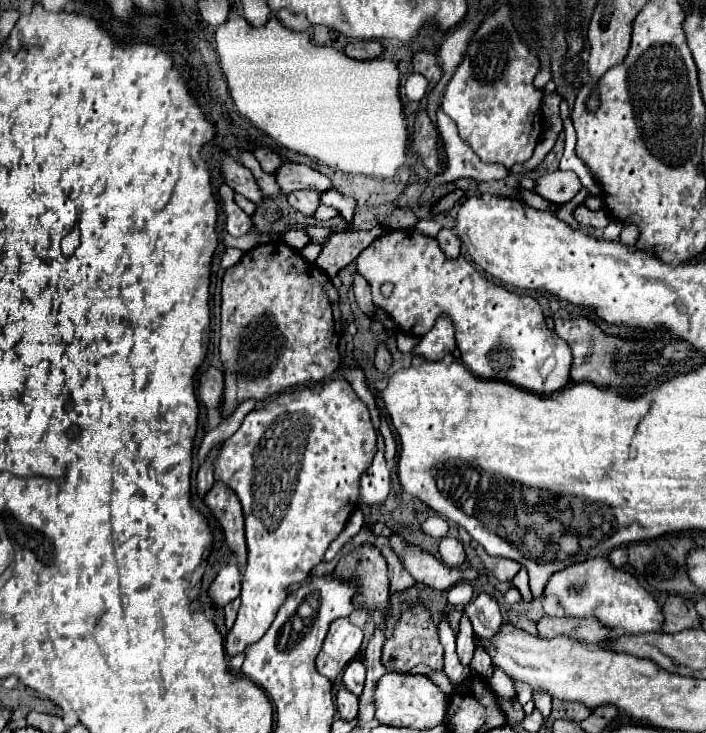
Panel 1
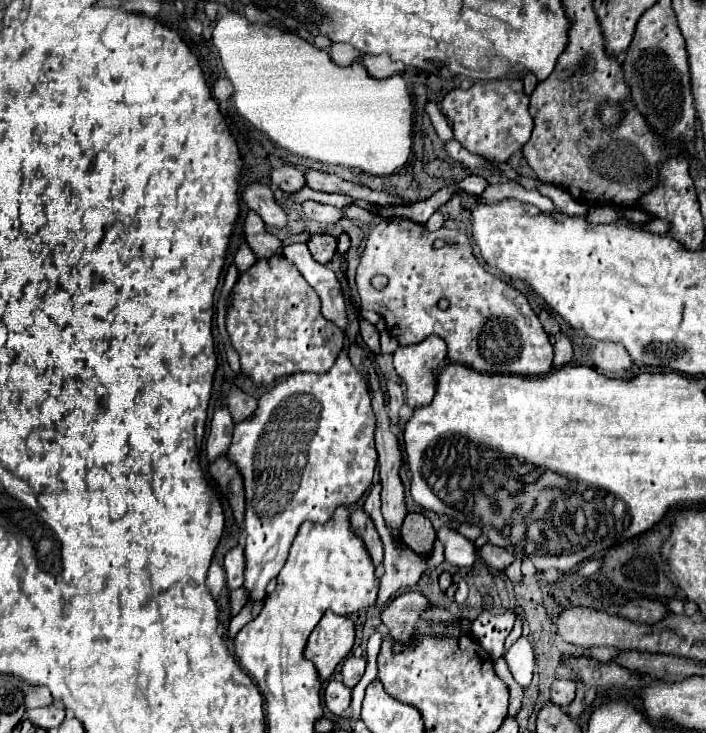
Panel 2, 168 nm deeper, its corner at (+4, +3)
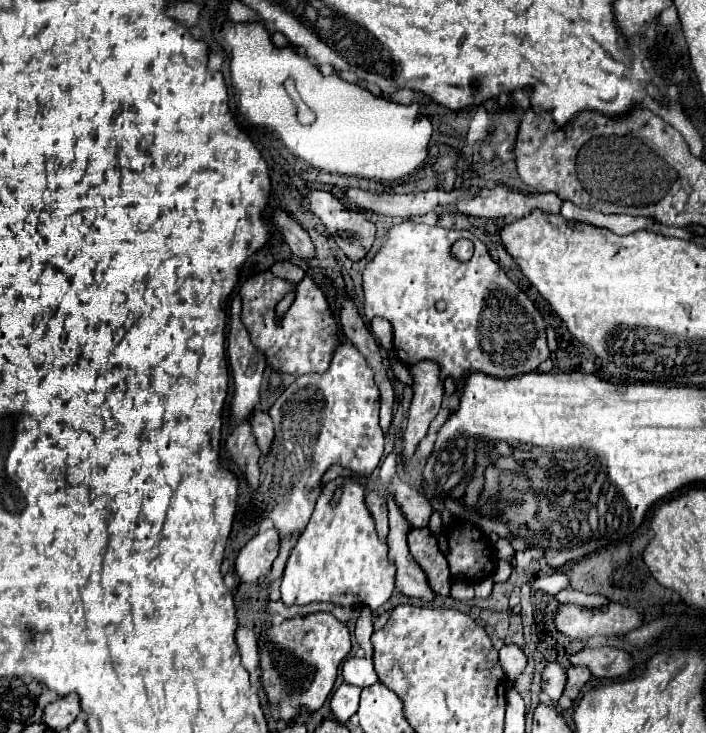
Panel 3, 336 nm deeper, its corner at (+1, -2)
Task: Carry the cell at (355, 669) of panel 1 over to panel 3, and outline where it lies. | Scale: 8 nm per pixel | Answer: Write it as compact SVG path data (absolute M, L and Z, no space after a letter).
M348 658L342 666L342 678L358 688L368 688L378 682L374 664L370 658Z

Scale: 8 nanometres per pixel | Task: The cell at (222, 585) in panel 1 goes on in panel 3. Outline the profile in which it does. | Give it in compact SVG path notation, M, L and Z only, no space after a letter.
M276 528L264 530L256 534L238 554L236 558L236 572L242 582L256 582L258 578L266 576L272 568L272 562L278 556L280 536Z

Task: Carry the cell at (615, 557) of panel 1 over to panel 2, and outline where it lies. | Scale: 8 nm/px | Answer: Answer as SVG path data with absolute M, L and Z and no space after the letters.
M599 557L587 559L587 561L583 561L583 563L581 563L579 573L581 573L581 575L585 575L585 577L593 577L593 575L597 575L597 573L599 573L601 565L603 565L603 563L601 563L601 559L599 559Z

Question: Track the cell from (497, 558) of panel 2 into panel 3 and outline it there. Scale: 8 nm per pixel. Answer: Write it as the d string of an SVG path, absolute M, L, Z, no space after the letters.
M500 538L500 540L494 544L494 548L496 548L498 558L502 558L502 560L510 560L510 558L514 556L514 548L512 548L512 544L510 544L506 538Z

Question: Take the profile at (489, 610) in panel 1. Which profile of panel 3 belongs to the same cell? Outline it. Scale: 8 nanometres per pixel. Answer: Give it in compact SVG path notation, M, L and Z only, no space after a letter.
M506 644L506 646L502 646L502 650L500 650L500 664L502 664L506 676L508 676L510 680L516 680L516 676L518 676L518 674L524 670L524 666L526 666L526 656L524 656L524 652L522 652L520 646Z

